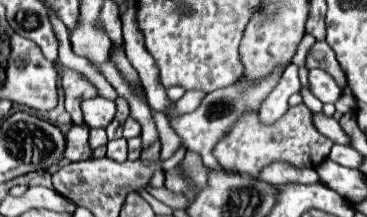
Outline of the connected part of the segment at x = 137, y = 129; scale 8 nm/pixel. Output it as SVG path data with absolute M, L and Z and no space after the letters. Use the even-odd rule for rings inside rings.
M127 118L125 120L125 126L123 126L123 138L133 138L133 136L139 136L141 134L141 126L139 126L139 122L135 120L135 118Z

